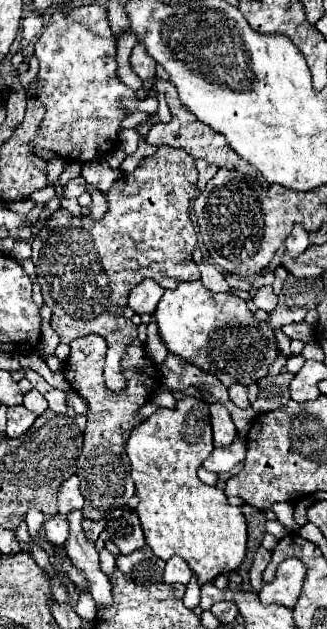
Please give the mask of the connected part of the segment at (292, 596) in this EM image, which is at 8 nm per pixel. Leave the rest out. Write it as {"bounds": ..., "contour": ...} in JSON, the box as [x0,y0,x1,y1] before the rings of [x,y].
{"bounds":[259,558,305,608],"contour":[[[289,558],[279,564],[277,576],[271,584],[263,584],[259,598],[265,604],[277,602],[287,608],[293,608],[297,602],[297,596],[303,586],[303,576],[305,576],[305,566],[297,558]]]}

